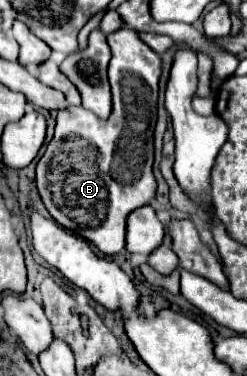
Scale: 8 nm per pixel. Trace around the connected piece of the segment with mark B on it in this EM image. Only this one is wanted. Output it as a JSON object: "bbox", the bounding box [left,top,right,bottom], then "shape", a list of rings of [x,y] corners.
{"bbox":[36,27,162,255],"shape":[[[122,27],[108,35],[112,59],[108,65],[108,77],[112,85],[112,115],[108,121],[100,121],[94,113],[82,107],[68,107],[58,111],[56,133],[48,143],[44,155],[36,165],[36,187],[52,219],[72,233],[78,233],[90,241],[102,255],[116,255],[124,249],[126,241],[126,217],[130,211],[146,205],[156,191],[152,173],[152,133],[156,125],[156,101],[158,101],[158,79],[162,73],[160,55],[156,55],[146,43],[140,41],[138,33]]]}

